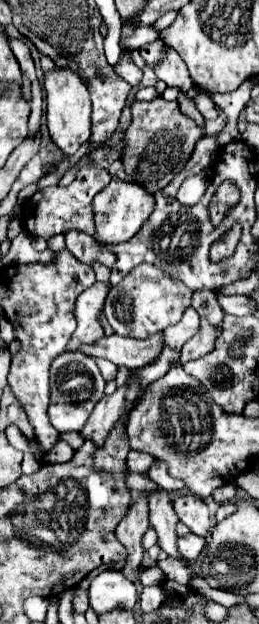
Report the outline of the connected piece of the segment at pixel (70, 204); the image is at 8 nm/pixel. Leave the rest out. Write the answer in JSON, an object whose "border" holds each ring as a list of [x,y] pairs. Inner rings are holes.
{"border":[[[83,167],[83,169],[77,171],[77,177],[75,177],[75,181],[71,185],[67,185],[67,187],[53,185],[53,187],[37,191],[23,205],[23,223],[25,223],[25,227],[29,231],[29,235],[49,239],[49,237],[53,237],[57,233],[67,233],[71,229],[77,229],[77,231],[93,235],[95,225],[93,225],[91,201],[109,181],[111,181],[111,175],[105,169]]]}

